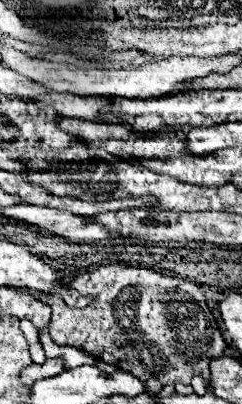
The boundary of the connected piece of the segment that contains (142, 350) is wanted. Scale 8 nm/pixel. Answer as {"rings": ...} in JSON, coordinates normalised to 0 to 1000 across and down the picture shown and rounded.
{"rings":[[[467,653],[318,678],[277,703],[335,733],[384,733],[384,752],[368,752],[360,762],[285,762],[260,743],[202,752],[219,767],[202,827],[227,851],[310,856],[401,891],[426,891],[483,906],[492,916],[566,931],[583,946],[657,936],[665,950],[781,950],[789,936],[822,926],[864,955],[864,901],[872,891],[921,881],[930,842],[897,812],[897,797],[847,748],[839,713],[822,703],[616,663],[467,663]]]}

